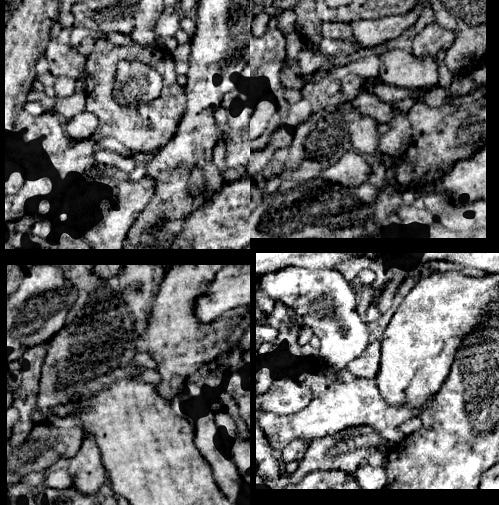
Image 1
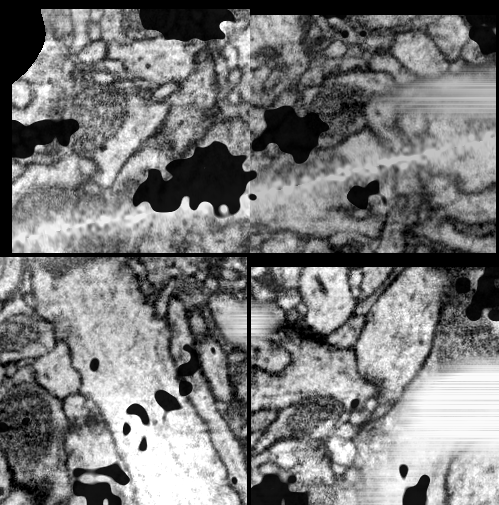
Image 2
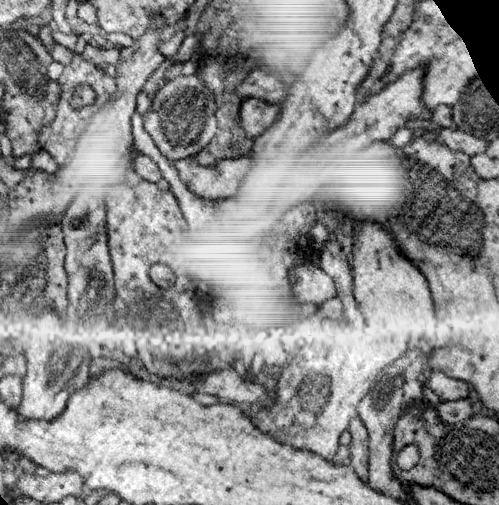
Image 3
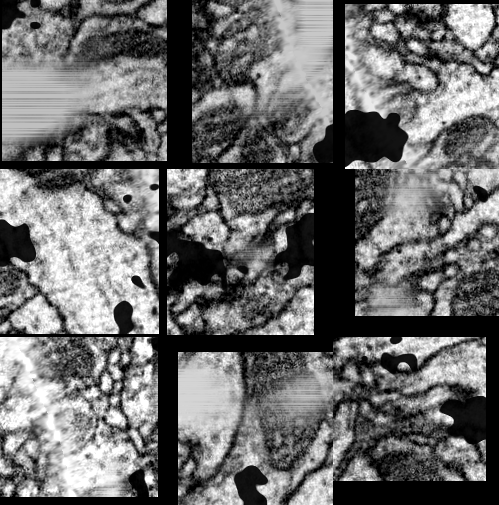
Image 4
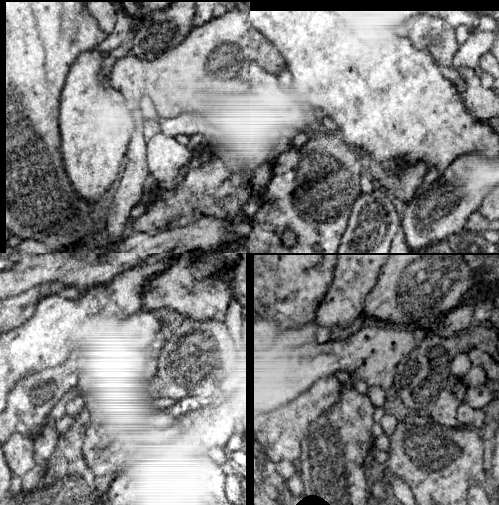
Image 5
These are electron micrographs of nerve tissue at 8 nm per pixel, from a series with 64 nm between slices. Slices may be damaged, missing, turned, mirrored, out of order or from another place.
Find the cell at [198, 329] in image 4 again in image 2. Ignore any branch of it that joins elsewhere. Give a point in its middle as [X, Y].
[414, 124]

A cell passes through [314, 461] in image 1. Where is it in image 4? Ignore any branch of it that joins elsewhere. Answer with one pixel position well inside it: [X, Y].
[459, 146]

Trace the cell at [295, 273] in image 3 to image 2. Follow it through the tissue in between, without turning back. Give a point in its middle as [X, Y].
[325, 285]

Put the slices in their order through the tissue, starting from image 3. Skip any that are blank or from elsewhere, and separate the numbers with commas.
3, 5, 4, 2, 1

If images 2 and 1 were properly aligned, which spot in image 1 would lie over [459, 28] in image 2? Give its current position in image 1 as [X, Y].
[439, 43]

